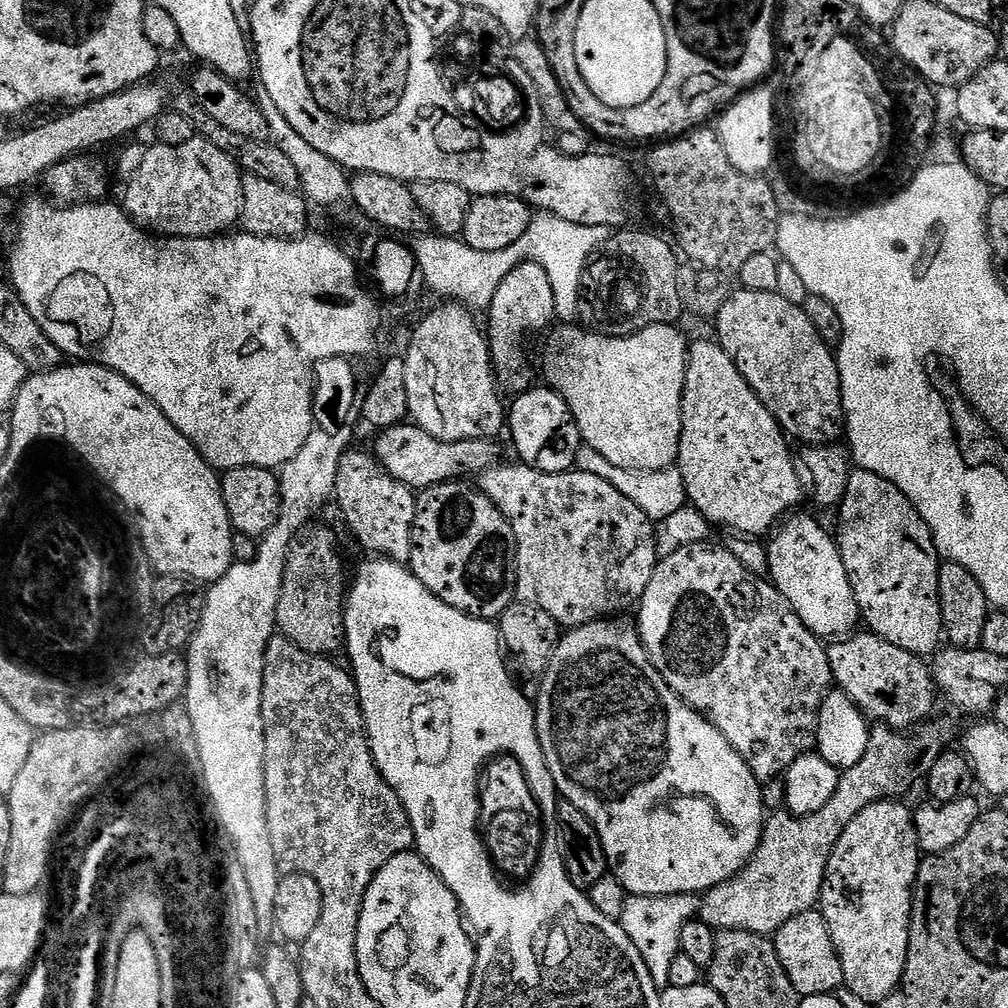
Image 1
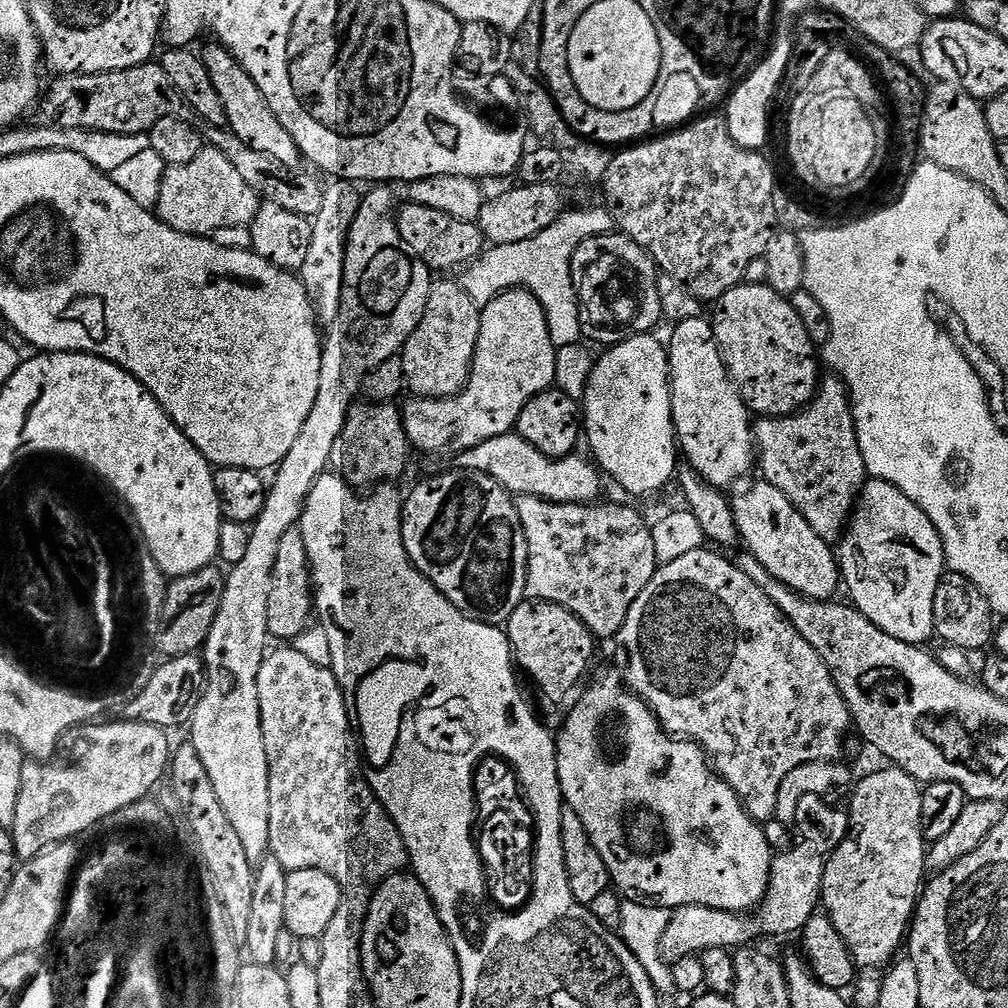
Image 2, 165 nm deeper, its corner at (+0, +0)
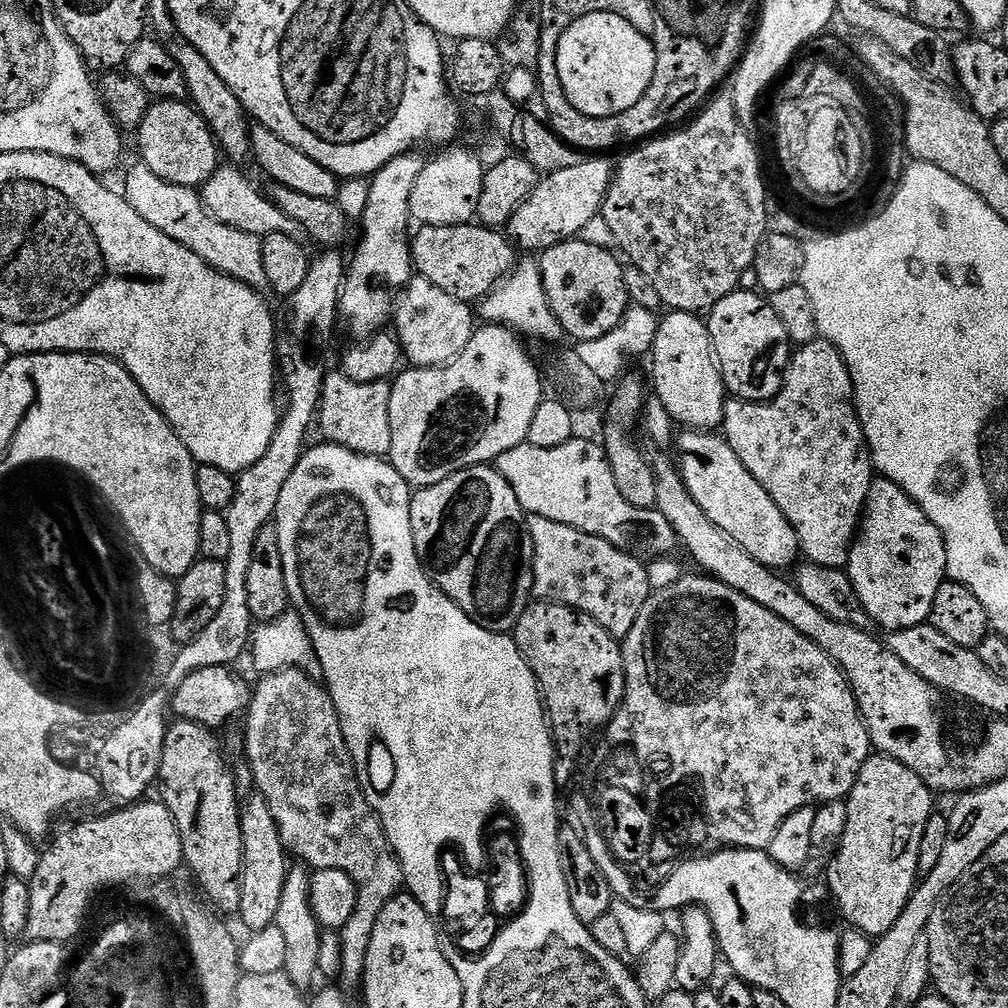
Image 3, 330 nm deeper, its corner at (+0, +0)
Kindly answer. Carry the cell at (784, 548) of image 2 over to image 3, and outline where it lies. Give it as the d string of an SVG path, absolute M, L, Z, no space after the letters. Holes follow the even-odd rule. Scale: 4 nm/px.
M691 429L686 434L686 440L677 441L676 451L680 454L680 475L694 500L714 523L733 535L760 563L773 570L791 569L802 556L800 539L774 498L756 481L754 474L746 470L723 435L703 429Z

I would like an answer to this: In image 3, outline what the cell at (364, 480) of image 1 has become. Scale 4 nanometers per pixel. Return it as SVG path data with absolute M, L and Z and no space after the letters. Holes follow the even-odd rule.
M340 370L329 371L324 378L318 413L318 428L324 431L323 439L333 444L340 444L343 448L349 448L352 452L360 452L363 456L387 457L392 451L391 394L392 384L387 379L374 381L372 384L363 384L362 382L352 381Z

